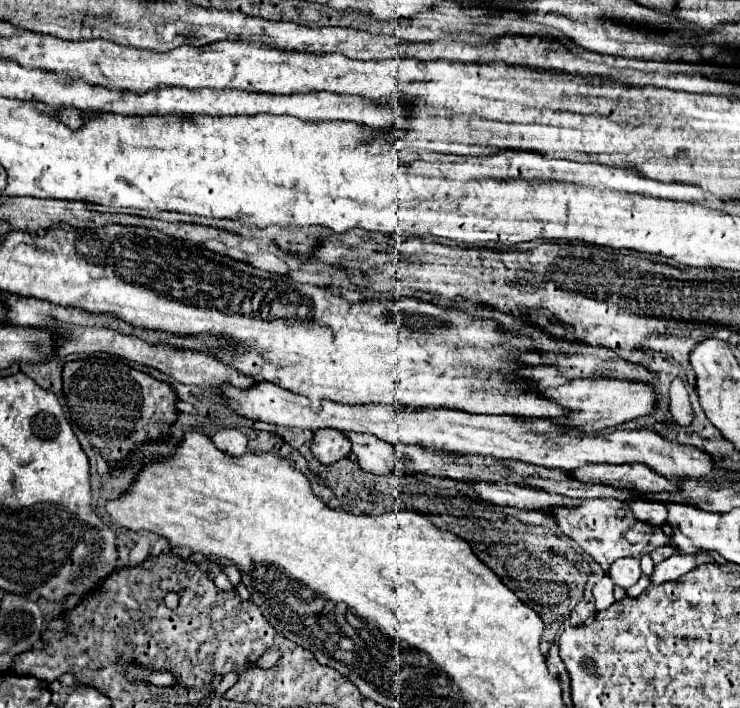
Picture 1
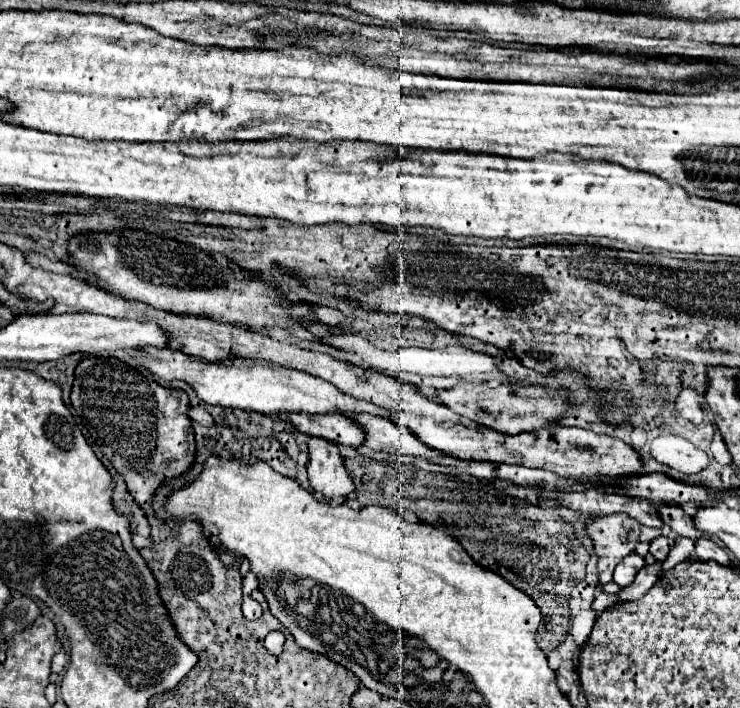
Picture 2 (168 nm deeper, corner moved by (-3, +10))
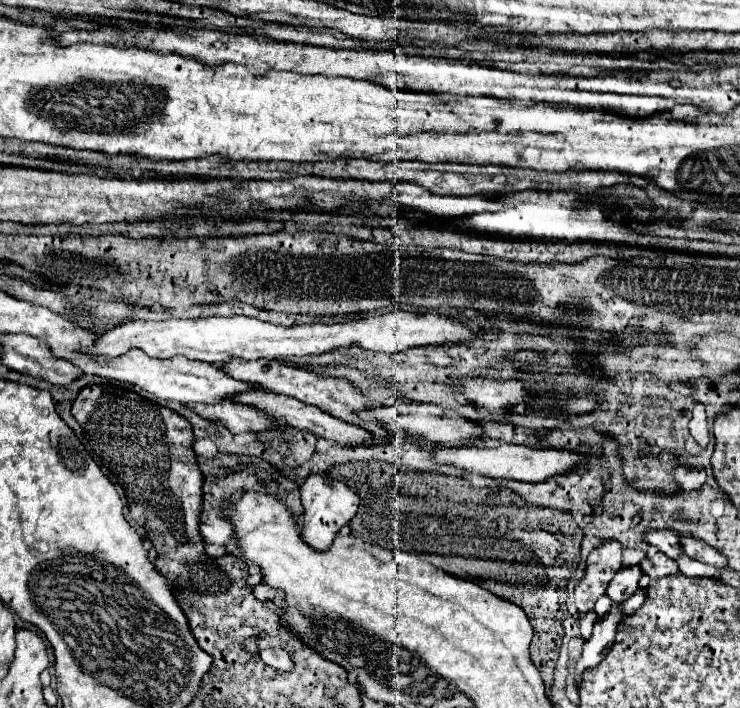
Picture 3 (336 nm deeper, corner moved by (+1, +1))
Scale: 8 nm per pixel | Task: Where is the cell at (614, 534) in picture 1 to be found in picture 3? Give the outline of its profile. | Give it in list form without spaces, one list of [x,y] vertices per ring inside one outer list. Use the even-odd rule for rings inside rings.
[[[611,541],[589,553],[585,575],[575,589],[575,605],[581,615],[593,611],[595,601],[601,595],[605,595],[609,581],[619,569],[621,569],[621,543]]]

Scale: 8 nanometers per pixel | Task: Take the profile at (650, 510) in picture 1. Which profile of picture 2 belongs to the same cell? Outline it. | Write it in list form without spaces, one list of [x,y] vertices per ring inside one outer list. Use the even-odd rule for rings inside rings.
[[[661,504],[659,506],[659,516],[663,518],[663,524],[667,524],[671,530],[675,530],[679,536],[687,538],[701,538],[701,532],[695,530],[691,516],[677,504]]]

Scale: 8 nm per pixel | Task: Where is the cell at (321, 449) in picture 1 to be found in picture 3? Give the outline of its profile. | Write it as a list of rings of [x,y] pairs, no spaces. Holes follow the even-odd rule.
[[[309,475],[301,485],[301,505],[303,505],[303,525],[301,537],[315,551],[325,551],[333,545],[335,535],[355,517],[359,507],[359,497],[341,481],[329,479],[327,475]]]

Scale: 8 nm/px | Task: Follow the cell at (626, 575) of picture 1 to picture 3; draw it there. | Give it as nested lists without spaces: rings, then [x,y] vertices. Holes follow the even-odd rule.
[[[627,567],[627,569],[621,569],[613,581],[609,583],[609,589],[607,589],[607,595],[613,599],[613,601],[627,601],[635,591],[637,591],[637,583],[639,583],[639,571],[635,567]]]

